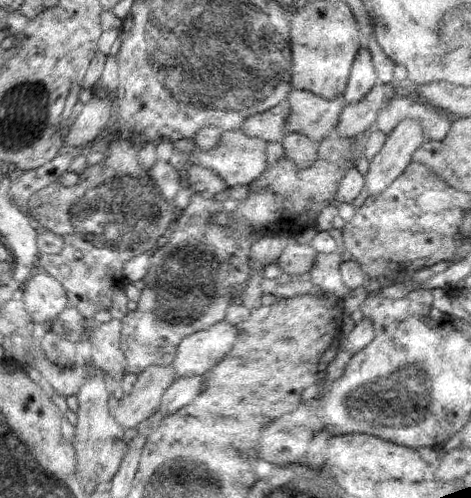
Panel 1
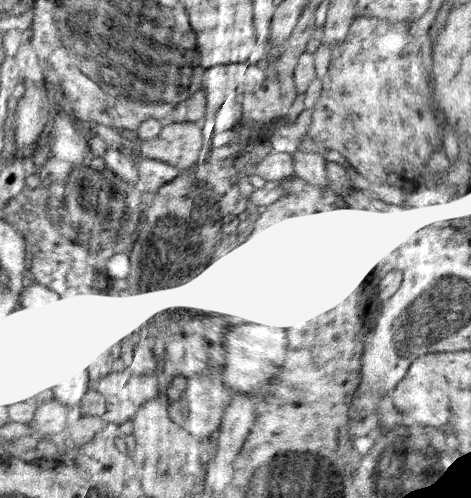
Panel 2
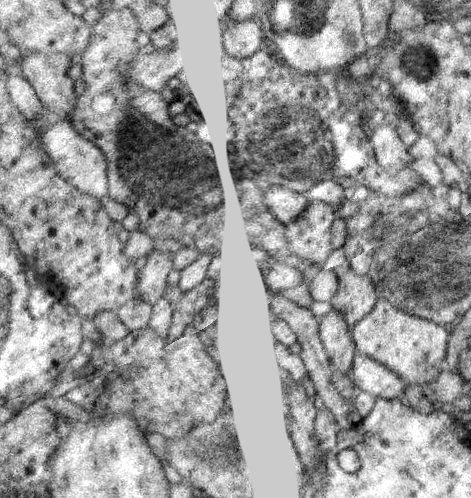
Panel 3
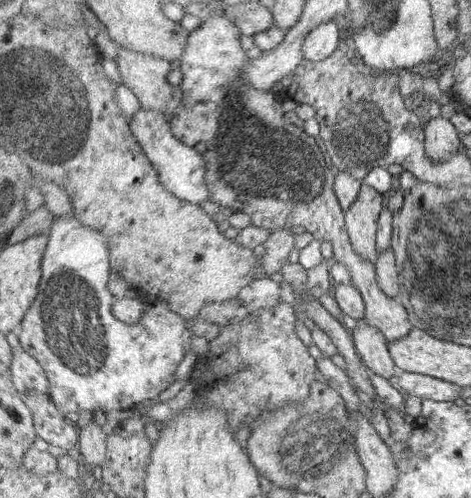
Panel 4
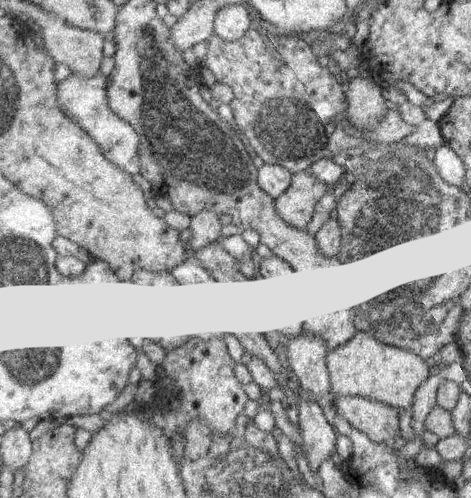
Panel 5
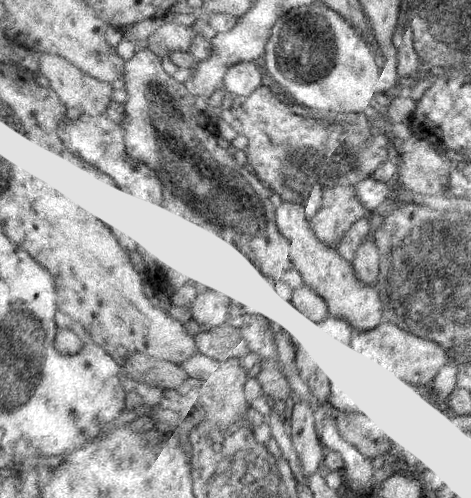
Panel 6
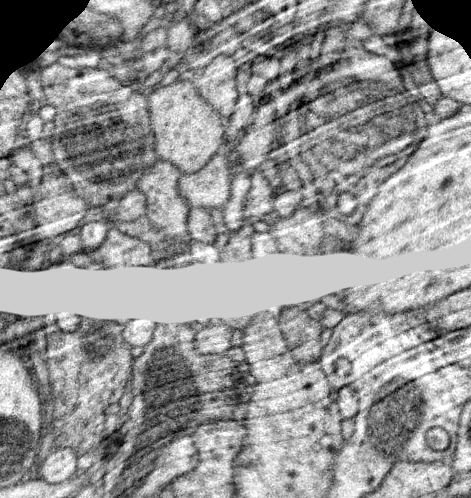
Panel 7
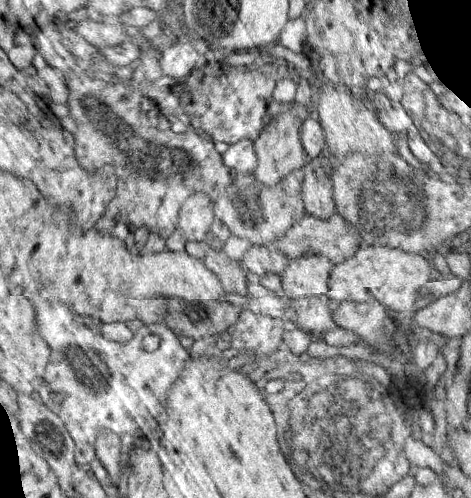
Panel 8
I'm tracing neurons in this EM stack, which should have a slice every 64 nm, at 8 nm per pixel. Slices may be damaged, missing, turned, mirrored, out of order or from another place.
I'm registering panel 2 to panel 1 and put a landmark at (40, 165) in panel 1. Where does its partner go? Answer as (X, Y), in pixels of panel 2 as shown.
(0, 174)

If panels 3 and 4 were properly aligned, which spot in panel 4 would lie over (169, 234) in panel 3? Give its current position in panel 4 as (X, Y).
(285, 222)

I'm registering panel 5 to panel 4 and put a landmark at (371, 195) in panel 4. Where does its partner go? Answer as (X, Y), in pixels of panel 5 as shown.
(309, 188)

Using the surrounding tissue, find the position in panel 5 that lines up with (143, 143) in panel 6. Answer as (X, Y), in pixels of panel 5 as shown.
(128, 96)

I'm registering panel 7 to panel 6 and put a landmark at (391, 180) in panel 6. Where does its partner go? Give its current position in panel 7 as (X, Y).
(77, 231)

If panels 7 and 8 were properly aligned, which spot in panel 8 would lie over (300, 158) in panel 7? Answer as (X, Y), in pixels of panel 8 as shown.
(334, 365)

